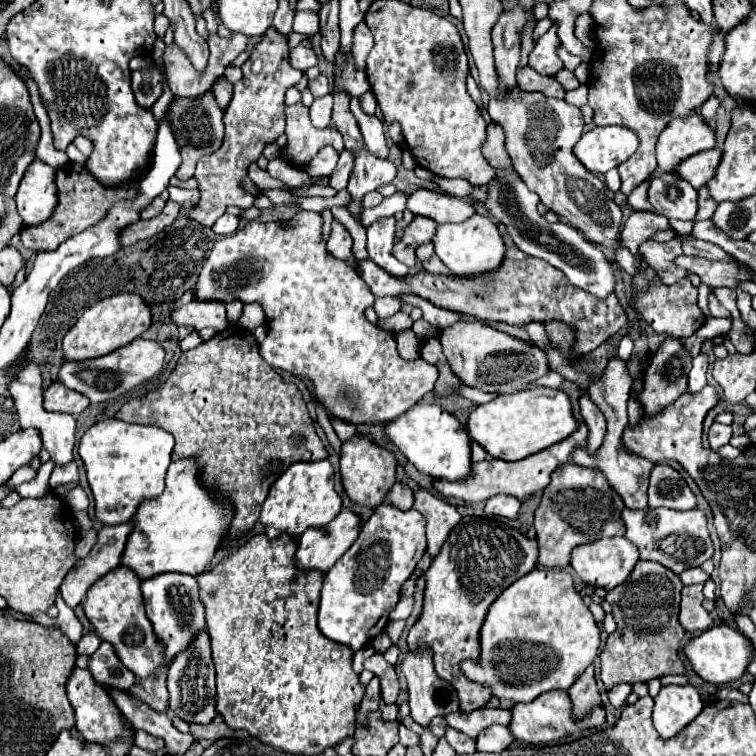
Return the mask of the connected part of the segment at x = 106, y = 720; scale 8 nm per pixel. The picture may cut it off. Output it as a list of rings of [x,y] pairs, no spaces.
[[[74,668],[70,678],[68,678],[68,684],[66,684],[66,692],[68,692],[68,700],[74,708],[74,714],[76,714],[76,728],[80,730],[80,734],[84,736],[86,742],[96,742],[96,744],[102,744],[102,746],[108,746],[116,740],[130,740],[132,738],[132,730],[126,728],[124,724],[124,718],[120,718],[120,710],[118,706],[112,702],[110,694],[106,690],[102,690],[92,674],[88,670],[80,670],[80,668]]]

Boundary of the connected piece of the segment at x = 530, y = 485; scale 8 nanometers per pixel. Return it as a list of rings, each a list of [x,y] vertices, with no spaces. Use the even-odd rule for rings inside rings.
[[[580,422],[578,430],[574,434],[564,438],[564,442],[556,442],[556,446],[550,446],[548,450],[542,450],[540,454],[532,454],[532,456],[528,456],[524,460],[518,460],[518,462],[486,458],[486,460],[476,464],[476,478],[472,478],[472,482],[444,482],[444,480],[440,480],[434,486],[444,496],[456,496],[456,498],[462,498],[464,502],[470,502],[470,504],[486,502],[488,498],[498,496],[498,494],[514,496],[518,500],[528,500],[530,496],[542,492],[550,484],[552,472],[558,466],[568,464],[570,456],[576,448],[586,448],[586,440],[588,440],[588,426],[584,422]]]

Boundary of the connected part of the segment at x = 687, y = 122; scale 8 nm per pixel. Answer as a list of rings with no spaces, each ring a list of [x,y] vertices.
[[[698,110],[684,118],[674,118],[658,136],[656,144],[658,168],[662,172],[670,172],[684,158],[702,150],[710,150],[714,146],[716,146],[714,128],[700,116]]]

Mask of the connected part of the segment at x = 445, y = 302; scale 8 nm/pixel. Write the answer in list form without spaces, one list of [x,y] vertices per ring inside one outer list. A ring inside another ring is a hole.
[[[498,224],[500,234],[506,242],[506,258],[504,266],[496,270],[496,274],[484,274],[484,278],[448,278],[448,276],[434,276],[428,272],[418,272],[416,276],[406,276],[404,280],[390,276],[382,268],[378,268],[370,260],[358,260],[356,270],[360,278],[370,286],[374,296],[398,296],[398,294],[416,294],[432,304],[454,310],[476,320],[488,322],[508,322],[526,326],[530,320],[546,322],[546,320],[564,320],[572,324],[578,332],[576,338],[584,338],[584,330],[596,328],[596,296],[578,286],[572,286],[562,270],[554,268],[552,264],[524,254],[510,238],[506,226]]]

